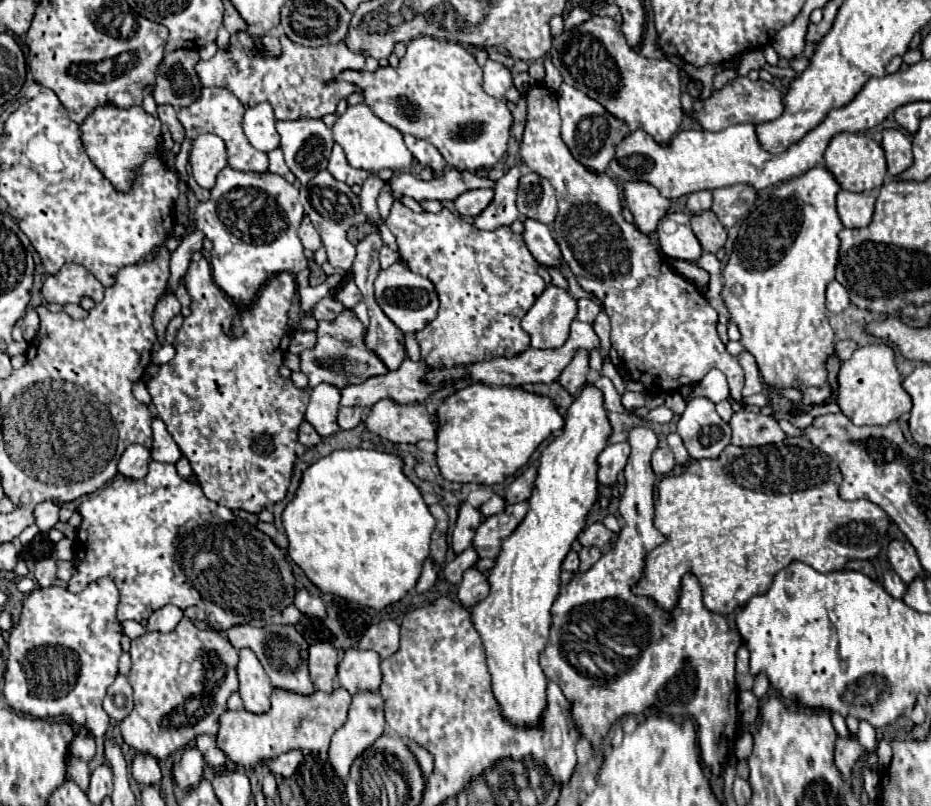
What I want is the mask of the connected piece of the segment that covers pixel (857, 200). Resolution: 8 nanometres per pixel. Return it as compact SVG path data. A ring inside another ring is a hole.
M839 190L837 194L837 212L845 228L863 228L871 224L875 196L869 192L853 194L847 190Z

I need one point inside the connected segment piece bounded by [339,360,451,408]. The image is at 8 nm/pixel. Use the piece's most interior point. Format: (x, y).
(404, 386)

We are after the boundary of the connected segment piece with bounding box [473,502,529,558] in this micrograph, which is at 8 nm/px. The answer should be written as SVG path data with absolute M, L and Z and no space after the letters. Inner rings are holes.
M527 502L509 504L501 514L489 516L475 532L473 548L477 550L479 558L497 558L501 552L501 542L519 526L529 510Z

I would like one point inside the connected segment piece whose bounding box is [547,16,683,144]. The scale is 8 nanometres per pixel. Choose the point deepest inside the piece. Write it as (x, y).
(644, 92)

